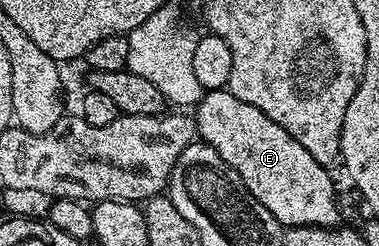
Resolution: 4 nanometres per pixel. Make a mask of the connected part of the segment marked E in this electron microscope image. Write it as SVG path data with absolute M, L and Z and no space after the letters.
M225 88L204 92L199 104L194 106L193 116L198 136L206 145L213 147L213 151L217 151L217 155L221 155L221 159L225 159L225 163L229 163L229 167L237 171L237 175L241 175L249 195L253 195L253 199L257 199L257 203L261 203L261 207L265 207L265 211L269 211L269 215L273 215L273 219L277 219L280 225L335 227L340 224L332 170L317 163L317 159L313 159L313 155L309 155L309 151L305 151L305 147L301 147L301 143L297 143L297 139L293 139L293 135L289 135L285 127L273 123L269 115L257 111L257 107L249 107L249 103L241 103L237 95Z

